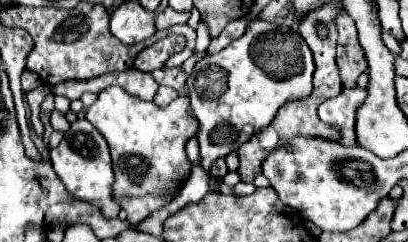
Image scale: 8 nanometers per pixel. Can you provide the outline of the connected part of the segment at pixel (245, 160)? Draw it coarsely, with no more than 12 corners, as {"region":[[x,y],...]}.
{"region":[[259,134],[239,150],[239,174],[253,182],[261,172],[267,152],[259,146]]}

